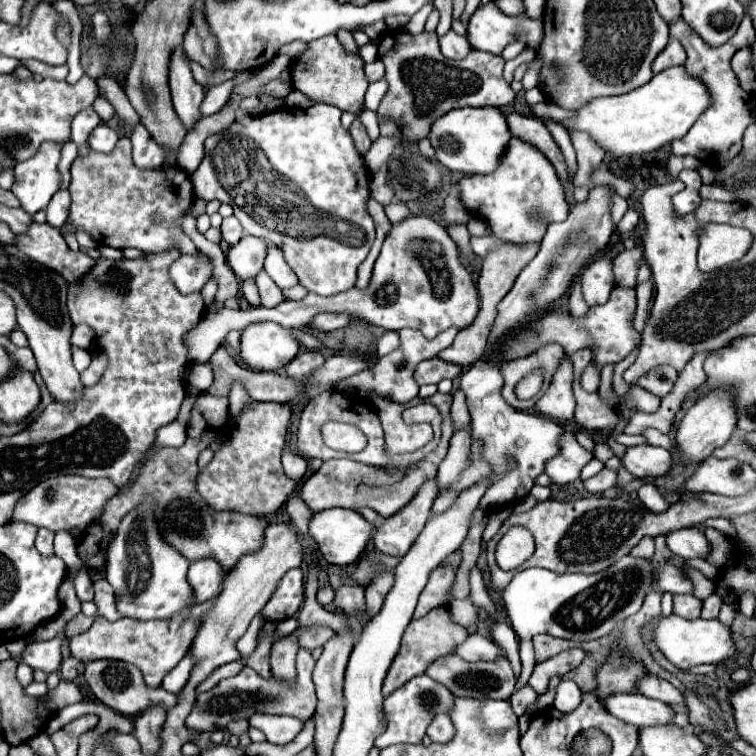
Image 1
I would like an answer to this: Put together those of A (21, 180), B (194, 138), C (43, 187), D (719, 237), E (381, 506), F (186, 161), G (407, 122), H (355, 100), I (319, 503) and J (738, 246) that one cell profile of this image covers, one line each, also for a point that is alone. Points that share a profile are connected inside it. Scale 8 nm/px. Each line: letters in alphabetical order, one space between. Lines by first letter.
A C
B F
D J
E I
G
H

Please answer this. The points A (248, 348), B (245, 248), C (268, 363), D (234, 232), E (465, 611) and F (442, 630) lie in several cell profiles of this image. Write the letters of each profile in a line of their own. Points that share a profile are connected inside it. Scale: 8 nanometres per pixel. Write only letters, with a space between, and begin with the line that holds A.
A C
B
D
E
F

